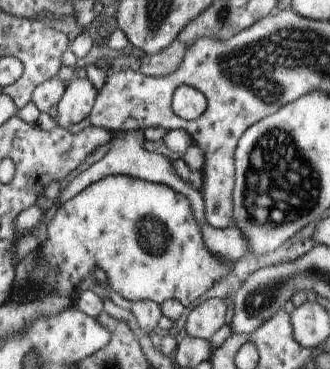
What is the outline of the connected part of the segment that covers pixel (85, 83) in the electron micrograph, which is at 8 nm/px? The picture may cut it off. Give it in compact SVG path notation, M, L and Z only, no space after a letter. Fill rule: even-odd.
M86 78L66 82L65 89L56 105L55 120L58 127L63 129L79 123L92 110L96 89Z

